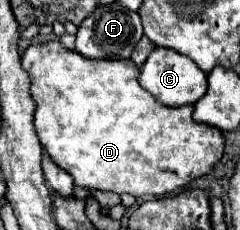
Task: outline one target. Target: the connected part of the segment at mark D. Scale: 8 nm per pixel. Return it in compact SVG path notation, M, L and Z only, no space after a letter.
M38 42L28 46L22 52L22 66L32 76L32 98L36 102L36 132L42 140L42 146L46 154L64 168L72 178L76 186L88 188L88 190L110 190L116 194L132 194L132 196L162 196L166 192L174 192L176 188L192 182L198 176L204 176L210 172L210 168L222 158L224 154L224 136L218 128L208 128L208 124L196 124L192 120L192 106L164 106L160 104L148 90L144 90L138 84L138 68L132 64L132 60L90 60L80 56L76 50L64 48L60 42Z

